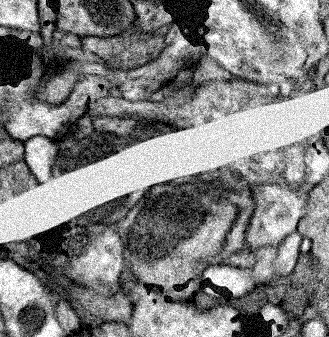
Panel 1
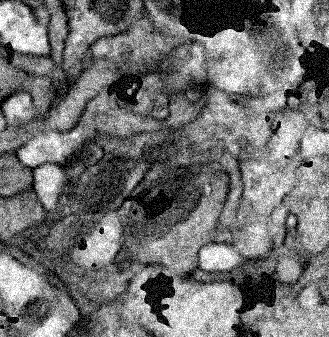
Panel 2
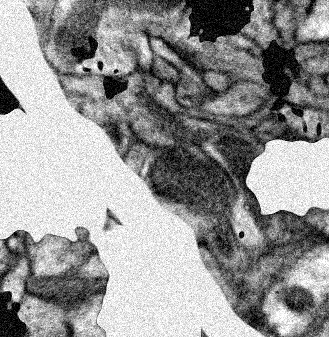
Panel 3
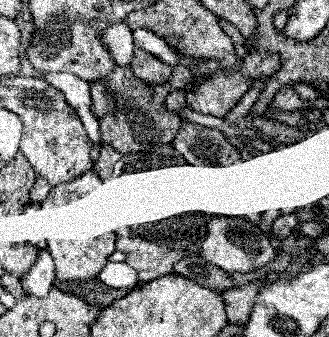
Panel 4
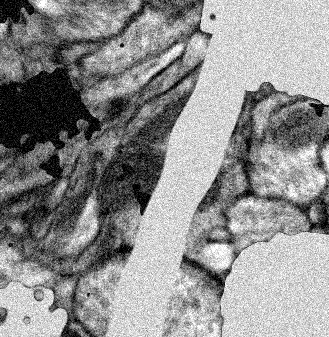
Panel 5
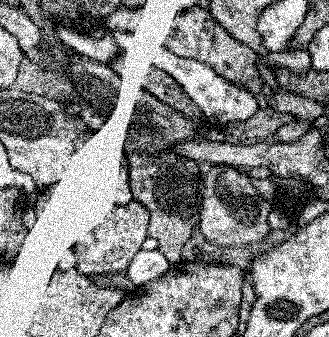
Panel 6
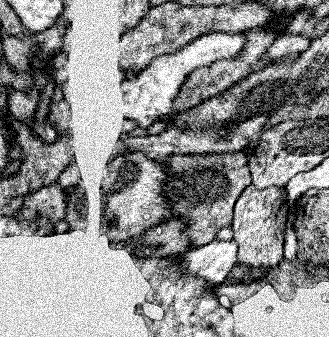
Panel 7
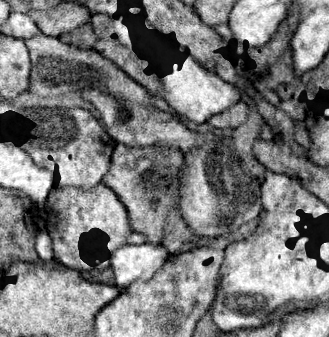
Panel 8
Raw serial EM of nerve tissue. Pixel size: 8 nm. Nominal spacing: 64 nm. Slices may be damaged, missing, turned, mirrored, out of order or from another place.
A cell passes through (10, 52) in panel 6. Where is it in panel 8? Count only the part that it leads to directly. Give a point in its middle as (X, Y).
(2, 65)

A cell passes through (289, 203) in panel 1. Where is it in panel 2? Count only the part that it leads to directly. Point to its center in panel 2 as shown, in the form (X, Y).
(265, 181)

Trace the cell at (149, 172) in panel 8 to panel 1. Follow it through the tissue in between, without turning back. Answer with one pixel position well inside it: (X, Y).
(160, 241)

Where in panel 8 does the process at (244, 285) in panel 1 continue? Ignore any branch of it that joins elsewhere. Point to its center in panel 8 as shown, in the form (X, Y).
(142, 262)

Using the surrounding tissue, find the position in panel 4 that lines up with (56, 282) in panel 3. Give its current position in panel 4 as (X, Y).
(78, 282)

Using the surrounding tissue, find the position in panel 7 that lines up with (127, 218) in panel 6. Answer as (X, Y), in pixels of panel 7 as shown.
(255, 201)

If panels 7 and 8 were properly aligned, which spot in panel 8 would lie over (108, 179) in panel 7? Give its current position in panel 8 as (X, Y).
(230, 177)

